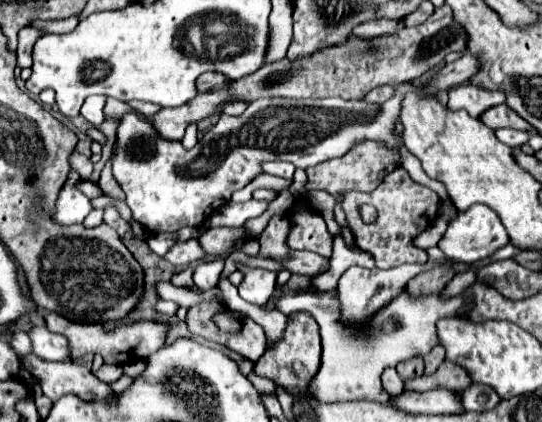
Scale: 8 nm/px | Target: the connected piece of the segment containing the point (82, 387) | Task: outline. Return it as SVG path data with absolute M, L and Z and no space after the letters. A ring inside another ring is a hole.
M27 355L21 359L25 369L39 377L43 393L55 403L61 397L73 393L83 401L97 401L97 399L115 399L117 393L103 381L99 381L87 367L75 361L53 363L39 359L37 355Z

